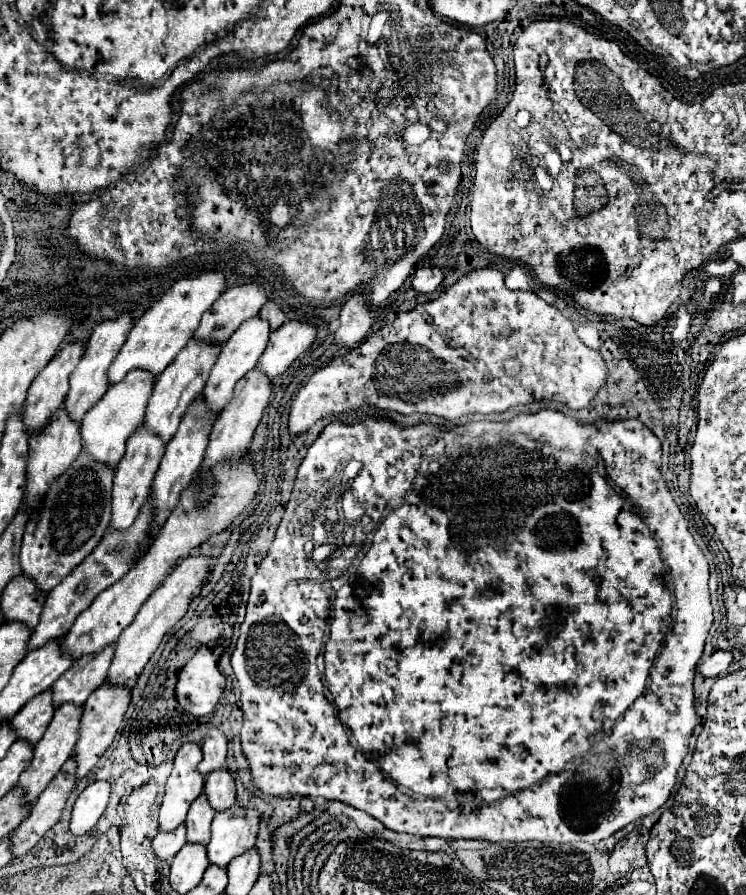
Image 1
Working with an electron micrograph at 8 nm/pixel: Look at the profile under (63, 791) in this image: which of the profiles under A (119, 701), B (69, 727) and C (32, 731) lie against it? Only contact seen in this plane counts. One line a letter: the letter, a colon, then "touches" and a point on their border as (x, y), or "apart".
A: touches (75, 767)
B: touches (50, 781)
C: apart

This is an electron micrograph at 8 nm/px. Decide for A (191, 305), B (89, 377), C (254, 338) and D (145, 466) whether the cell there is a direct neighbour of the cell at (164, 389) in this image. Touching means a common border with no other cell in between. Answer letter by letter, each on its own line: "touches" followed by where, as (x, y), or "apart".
A: touches (174, 357)
B: apart
C: touches (210, 370)
D: touches (155, 434)

